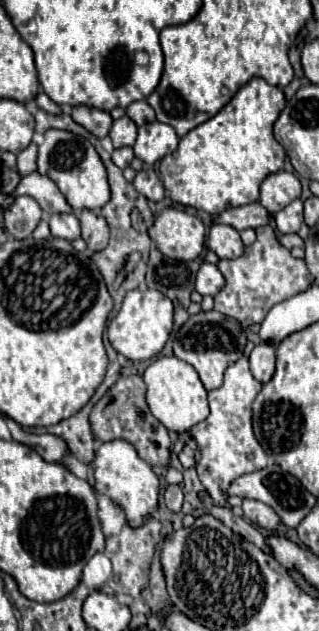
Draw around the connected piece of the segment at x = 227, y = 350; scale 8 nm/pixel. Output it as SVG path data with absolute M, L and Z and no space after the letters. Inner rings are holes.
M201 311L199 315L189 317L189 321L173 337L175 357L191 363L197 369L207 391L219 389L223 385L225 369L243 355L245 345L247 345L247 337L243 333L241 323L237 319L221 315L217 311L209 311L209 313Z

